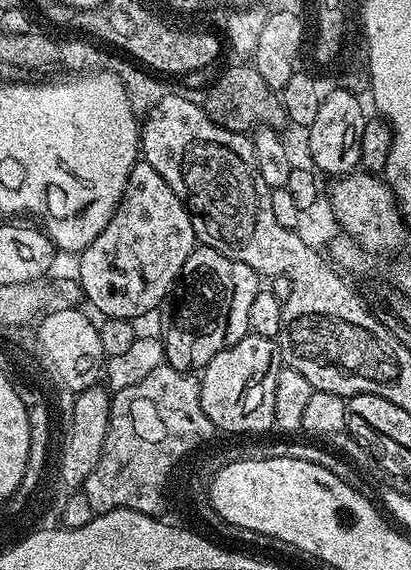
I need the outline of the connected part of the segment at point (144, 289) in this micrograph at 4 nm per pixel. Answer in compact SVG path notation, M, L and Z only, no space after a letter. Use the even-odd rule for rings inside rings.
M146 162L135 163L127 179L123 197L119 199L119 204L115 207L113 218L109 218L109 226L105 226L105 230L101 230L101 234L97 234L97 238L93 238L93 242L89 242L89 246L85 251L78 253L79 273L77 273L77 279L83 290L86 303L91 303L100 312L100 317L134 321L135 316L143 316L146 312L153 311L166 296L168 299L169 293L174 289L175 281L179 279L180 270L183 269L189 254L196 246L197 241L191 215L187 213L187 207L183 205L181 198L177 198L177 194L173 194L173 190L169 190L169 182L165 182L165 178L161 178L161 174L157 174L157 170L153 170L153 166L149 166Z

